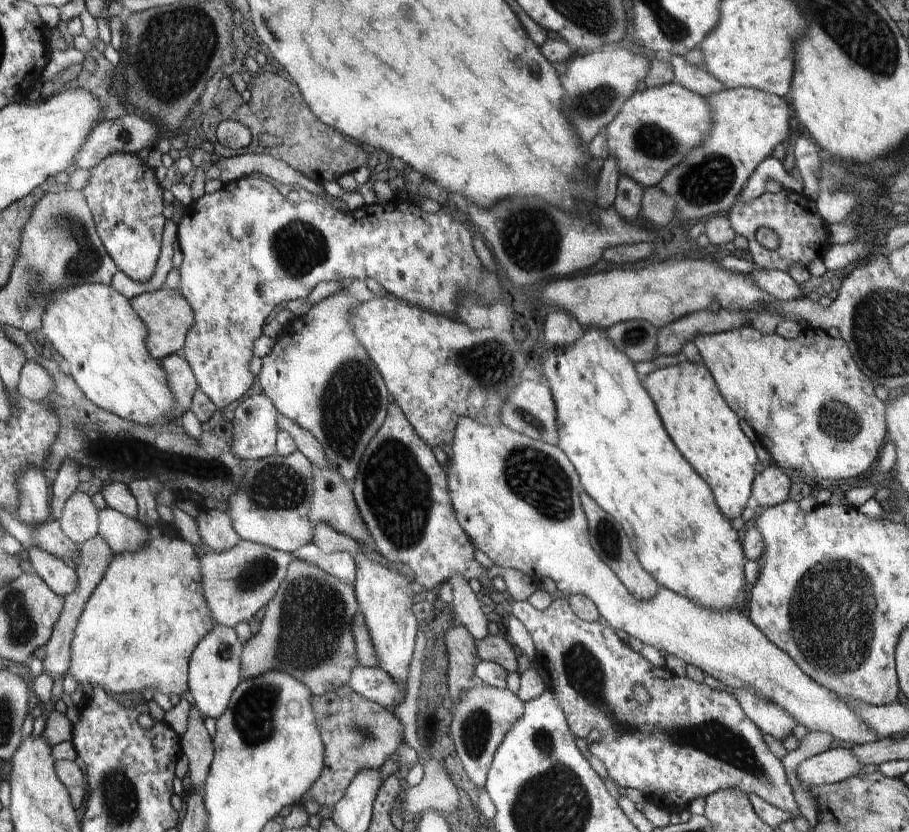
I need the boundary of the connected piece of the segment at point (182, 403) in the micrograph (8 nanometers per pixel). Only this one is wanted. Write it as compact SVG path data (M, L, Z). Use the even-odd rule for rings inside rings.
M181 353L164 357L161 362L167 376L167 383L175 396L173 418L178 420L189 410L192 396L199 386L188 361Z

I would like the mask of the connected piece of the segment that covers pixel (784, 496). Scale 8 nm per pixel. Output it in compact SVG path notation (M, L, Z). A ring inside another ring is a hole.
M770 465L754 478L751 486L751 494L761 508L781 505L788 501L790 479L784 471Z

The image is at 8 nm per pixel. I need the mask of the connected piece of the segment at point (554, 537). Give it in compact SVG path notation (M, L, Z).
M463 417L458 421L453 443L451 445L453 450L452 459L449 458L446 466L446 474L449 495L455 510L456 518L458 519L460 526L464 529L464 532L466 532L471 538L471 541L476 548L482 550L482 552L484 552L495 565L504 567L505 569L519 570L530 576L530 578L532 578L532 576L552 578L560 592L569 595L582 595L588 597L599 610L600 616L605 618L606 622L608 622L610 627L615 631L624 630L626 634L638 638L643 644L649 644L650 646L654 646L656 650L666 650L668 654L678 656L678 658L684 660L687 665L694 665L696 668L703 670L704 674L716 678L716 680L719 680L724 686L730 686L734 689L748 689L750 692L756 693L759 697L772 701L780 708L788 711L788 714L791 715L797 724L802 724L804 728L807 728L808 732L828 733L834 738L836 744L847 745L848 747L856 745L862 746L874 743L875 740L882 739L879 738L876 731L873 731L873 728L870 728L868 724L866 724L856 712L852 710L852 707L847 706L847 702L843 698L841 699L836 693L832 693L821 684L815 683L805 672L802 672L796 662L794 662L786 652L780 650L775 644L772 644L772 641L768 640L768 637L764 636L764 633L760 632L760 629L752 622L752 619L744 615L744 613L732 609L729 611L711 611L702 608L700 605L694 604L691 600L688 600L679 594L674 594L674 592L664 587L660 587L658 594L650 601L639 601L635 596L632 596L624 584L620 582L620 579L612 572L612 569L607 564L604 564L603 560L600 560L600 557L594 552L594 549L590 544L587 518L579 497L580 493L583 491L583 486L574 465L570 462L570 459L566 454L560 450L559 446L555 447L546 444L545 442L536 442L536 440L532 440L529 436L517 433L515 430L508 428L504 424L497 427L487 427L468 417Z

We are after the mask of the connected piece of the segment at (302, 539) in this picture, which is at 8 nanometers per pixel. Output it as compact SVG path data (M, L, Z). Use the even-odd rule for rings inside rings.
M296 449L290 456L283 457L278 453L272 456L267 456L266 458L260 460L248 461L247 471L244 475L244 486L240 487L240 492L236 496L232 496L229 499L230 508L226 511L229 517L232 519L232 524L234 530L243 538L244 541L250 541L253 543L258 543L259 545L264 545L279 551L284 551L287 553L293 553L297 548L308 544L313 539L313 526L311 525L311 520L309 519L308 513L310 512L310 507L313 499L313 472L312 472L311 462Z

